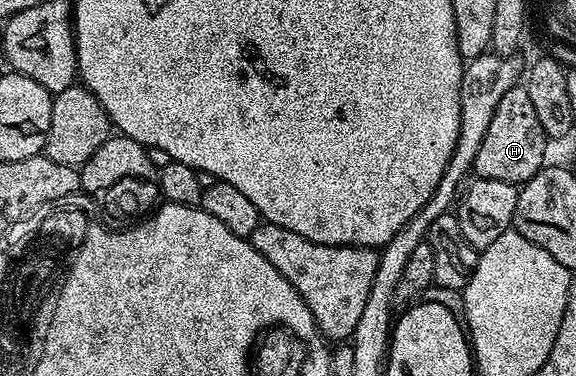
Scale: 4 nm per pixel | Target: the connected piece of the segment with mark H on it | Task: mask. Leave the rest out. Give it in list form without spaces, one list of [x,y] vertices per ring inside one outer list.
[[[516,85],[501,97],[497,113],[493,113],[493,121],[489,121],[485,141],[481,141],[481,149],[477,149],[474,174],[480,179],[509,181],[516,185],[528,183],[545,166],[543,158],[547,155],[547,146],[547,134],[541,129],[541,121],[537,121],[526,86]]]

